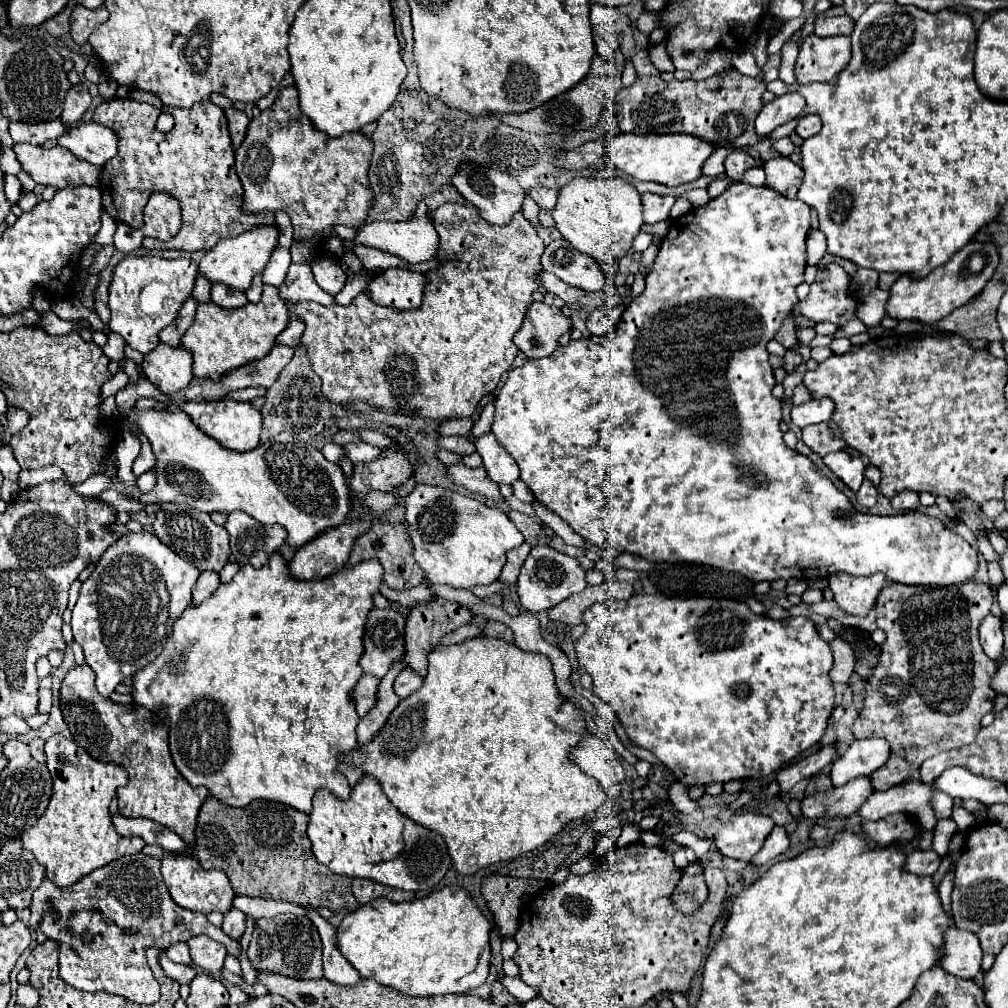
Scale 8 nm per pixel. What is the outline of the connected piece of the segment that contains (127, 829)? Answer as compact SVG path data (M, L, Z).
M112 815L112 821L114 821L114 827L120 835L126 835L126 837L140 837L142 835L142 825L140 825L140 819L128 819L128 817L122 817L122 815Z

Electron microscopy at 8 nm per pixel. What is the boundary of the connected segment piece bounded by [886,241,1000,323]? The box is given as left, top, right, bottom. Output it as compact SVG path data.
M992 241L988 243L968 243L962 247L944 267L934 269L922 279L914 279L912 275L902 275L890 289L888 299L888 315L894 319L918 319L922 323L936 323L956 307L970 301L974 295L984 289L984 285L994 275L994 269L1000 263L1000 247Z

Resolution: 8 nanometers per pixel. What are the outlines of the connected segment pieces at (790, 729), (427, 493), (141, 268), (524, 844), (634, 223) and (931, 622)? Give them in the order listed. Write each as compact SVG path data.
M640 593L640 595L632 595L626 601L594 603L584 613L584 625L586 625L586 633L580 641L576 641L576 653L578 653L580 665L592 677L592 693L614 707L630 743L654 753L672 771L676 781L684 783L686 787L708 785L714 781L726 783L734 779L740 779L740 781L766 779L772 773L776 773L780 767L788 765L798 753L818 743L828 727L828 719L834 709L834 687L830 679L832 651L830 651L830 645L818 635L810 619L800 621L800 619L788 617L784 625L784 619L770 619L764 615L756 615L748 609L746 603L740 603L740 601L704 599L704 597L676 599L676 597Z
M416 485L410 495L404 497L408 535L414 545L414 559L432 583L446 583L452 587L470 589L476 585L488 585L500 577L500 571L506 563L506 553L524 543L522 533L508 519L508 515L498 507L488 507L476 499L464 497L458 491L446 487Z
M126 255L112 273L112 283L108 289L108 307L112 319L108 323L110 331L124 337L124 341L140 351L142 355L152 353L160 343L158 333L162 327L170 325L182 303L192 295L194 281L198 277L198 263L192 259L160 259L146 255Z
M482 633L474 639L460 643L460 645L448 645L448 647L438 645L428 655L428 661L430 661L430 667L428 667L428 675L424 677L424 685L416 693L412 693L410 697L400 701L400 705L390 713L388 723L380 729L380 733L374 741L370 741L362 751L354 749L354 751L346 753L342 757L342 761L352 761L352 763L360 765L364 769L364 773L374 775L382 783L386 797L392 801L392 805L396 809L400 809L406 817L414 819L416 823L438 831L446 839L448 853L450 853L452 863L458 873L472 875L496 861L504 861L504 859L512 859L522 853L528 853L528 851L544 845L566 823L580 819L586 813L592 813L600 805L604 805L604 801L608 799L608 793L602 791L602 787L596 779L582 773L582 769L578 769L568 759L574 745L580 743L580 737L588 735L588 725L586 725L582 711L578 711L572 701L568 701L564 695L560 695L556 691L556 675L552 671L552 661L546 655L526 653L526 651L518 649L514 643L508 643L500 637L488 637Z
M576 177L558 191L558 203L552 211L552 219L556 229L572 243L572 247L590 255L600 265L612 263L630 251L632 239L642 227L640 193L622 179Z
M978 581L936 589L886 583L880 591L874 611L878 627L886 633L886 643L882 645L880 663L874 667L874 673L866 683L864 709L852 725L854 737L884 737L890 743L890 759L882 769L872 773L872 785L876 791L888 791L894 785L910 781L926 759L942 751L974 743L982 729L980 719L992 711L996 697L994 689L990 689L990 681L994 679L998 665L984 655L978 641L978 627L990 613L992 601L990 585Z

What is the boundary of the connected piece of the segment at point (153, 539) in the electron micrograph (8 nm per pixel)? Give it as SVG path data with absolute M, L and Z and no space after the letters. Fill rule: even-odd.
M146 531L128 533L104 551L90 579L82 583L80 597L72 609L74 639L82 645L86 663L96 673L96 689L100 695L110 697L126 677L132 677L162 653L174 621L192 605L192 587L198 577L200 571L194 565L186 563L180 555L162 545L156 535Z

